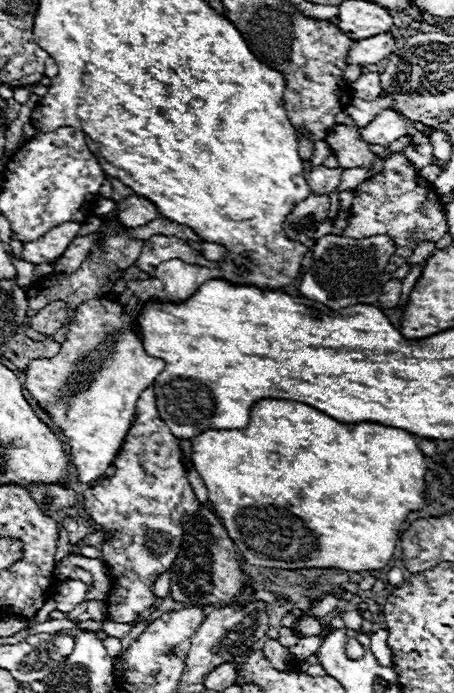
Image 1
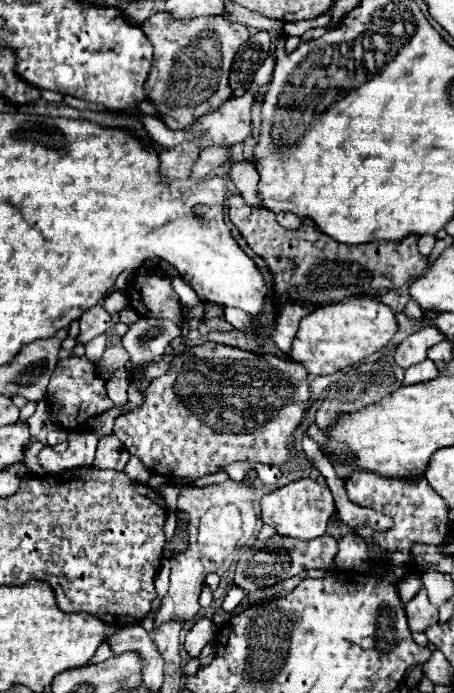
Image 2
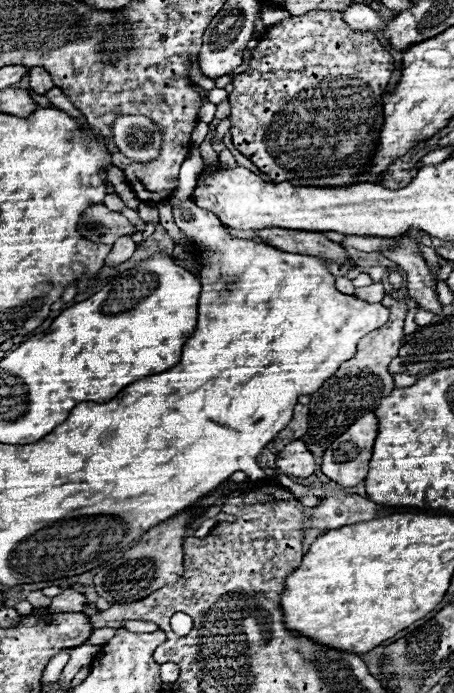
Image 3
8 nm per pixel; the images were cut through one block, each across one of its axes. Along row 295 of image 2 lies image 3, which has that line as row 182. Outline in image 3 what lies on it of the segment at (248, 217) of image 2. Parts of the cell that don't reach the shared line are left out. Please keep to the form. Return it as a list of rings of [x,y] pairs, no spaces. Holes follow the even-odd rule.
[[[312,10],[312,14],[304,14],[300,18],[290,18],[282,24],[276,24],[276,26],[268,26],[262,36],[260,36],[260,42],[256,46],[256,50],[252,50],[252,60],[250,60],[250,66],[246,72],[242,74],[236,74],[234,76],[234,90],[230,92],[230,122],[232,122],[232,128],[230,128],[230,134],[232,134],[232,142],[234,146],[246,156],[250,158],[264,174],[268,174],[272,178],[272,182],[292,182],[292,184],[298,184],[298,186],[352,186],[356,182],[360,182],[360,174],[364,170],[368,170],[372,166],[372,158],[378,150],[378,144],[380,144],[380,128],[384,124],[384,104],[382,104],[382,96],[388,88],[388,82],[390,82],[390,76],[394,72],[394,58],[392,54],[376,40],[376,36],[372,34],[356,34],[344,20],[342,20],[342,14],[328,14],[328,12],[322,12],[322,10]],[[370,146],[370,158],[348,158],[348,156],[356,156],[360,154],[364,148]],[[308,148],[332,148],[330,150],[330,156],[286,156],[286,154],[298,154],[302,150],[308,150]]]

